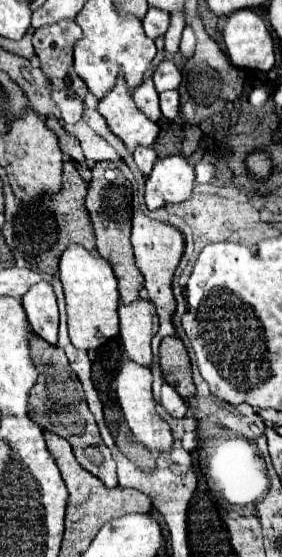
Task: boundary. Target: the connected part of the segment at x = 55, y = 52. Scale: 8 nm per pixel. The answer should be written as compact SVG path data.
M64 20L64 22L56 22L56 24L46 24L46 26L38 28L32 36L36 56L40 58L40 68L52 84L52 98L58 104L58 108L62 112L62 120L66 124L74 124L82 118L82 110L84 110L82 102L88 92L84 80L76 74L74 60L72 60L72 48L74 48L74 42L80 38L80 34L82 34L82 30L72 20Z

